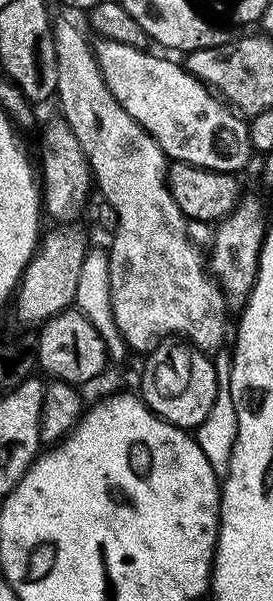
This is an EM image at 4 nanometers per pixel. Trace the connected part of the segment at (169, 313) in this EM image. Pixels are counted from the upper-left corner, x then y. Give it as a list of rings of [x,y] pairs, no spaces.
[[[56,19],[51,25],[51,33],[53,34],[53,42],[55,43],[55,57],[57,58],[57,86],[55,87],[55,96],[59,100],[59,108],[61,111],[61,119],[69,126],[69,130],[73,130],[73,134],[77,138],[77,142],[81,142],[81,150],[87,153],[87,163],[91,165],[91,175],[93,177],[94,187],[101,195],[104,196],[106,207],[112,208],[116,217],[113,221],[115,227],[115,237],[111,240],[111,248],[107,252],[107,261],[109,262],[109,294],[111,295],[111,305],[113,306],[113,318],[117,322],[117,330],[121,330],[121,338],[127,344],[128,349],[132,353],[140,352],[146,354],[155,347],[161,340],[168,338],[182,338],[188,340],[190,344],[194,344],[196,348],[200,348],[202,352],[211,354],[216,350],[222,349],[223,335],[227,332],[227,315],[229,309],[227,307],[227,298],[223,295],[223,289],[219,287],[215,277],[205,267],[205,256],[195,249],[193,241],[187,237],[187,227],[189,221],[184,216],[183,211],[177,206],[177,202],[173,198],[171,191],[167,189],[167,165],[169,157],[161,150],[161,146],[146,132],[139,123],[126,112],[125,109],[117,102],[117,98],[113,98],[113,94],[109,90],[109,86],[105,86],[105,78],[99,69],[99,63],[95,60],[95,50],[92,41],[86,40],[83,37],[83,32],[71,20]]]

